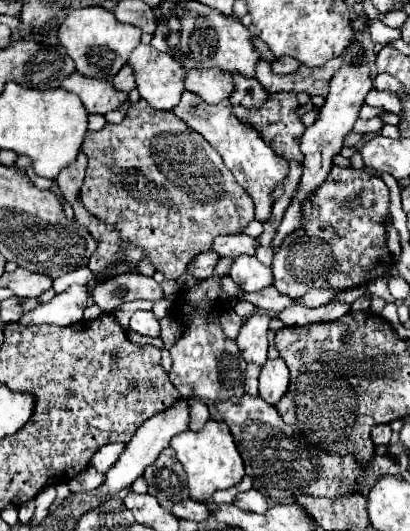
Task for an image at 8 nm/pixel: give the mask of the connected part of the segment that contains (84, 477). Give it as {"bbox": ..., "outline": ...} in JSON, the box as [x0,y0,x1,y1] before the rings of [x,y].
{"bbox":[68,466,102,494],"outline":[[[88,466],[84,472],[80,472],[76,478],[72,478],[68,482],[70,492],[78,494],[78,492],[92,492],[98,484],[102,484],[102,474],[96,472],[92,466]]]}

